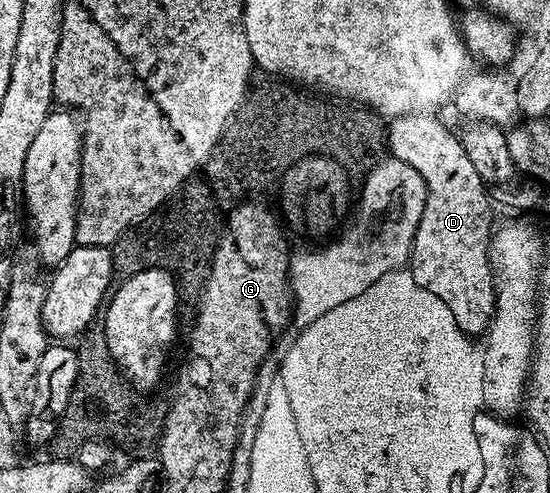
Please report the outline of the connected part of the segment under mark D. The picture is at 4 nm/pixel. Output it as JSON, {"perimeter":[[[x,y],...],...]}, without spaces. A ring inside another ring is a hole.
{"perimeter":[[[432,112],[428,113],[409,113],[405,117],[394,117],[388,122],[389,127],[389,149],[394,158],[403,163],[407,163],[411,167],[415,167],[415,171],[419,171],[419,175],[425,180],[425,206],[423,207],[423,215],[417,224],[415,231],[415,239],[413,240],[413,255],[411,258],[411,268],[413,270],[413,278],[419,287],[423,287],[428,293],[435,291],[435,299],[445,304],[443,307],[445,313],[456,315],[458,318],[476,318],[483,320],[484,316],[488,316],[490,311],[499,308],[498,286],[495,284],[493,276],[493,263],[491,260],[491,238],[495,232],[495,209],[489,206],[489,193],[484,181],[481,180],[479,171],[475,171],[475,166],[471,164],[471,159],[467,155],[467,151],[463,151],[463,143],[460,136],[456,132],[453,133],[437,118]]]}

